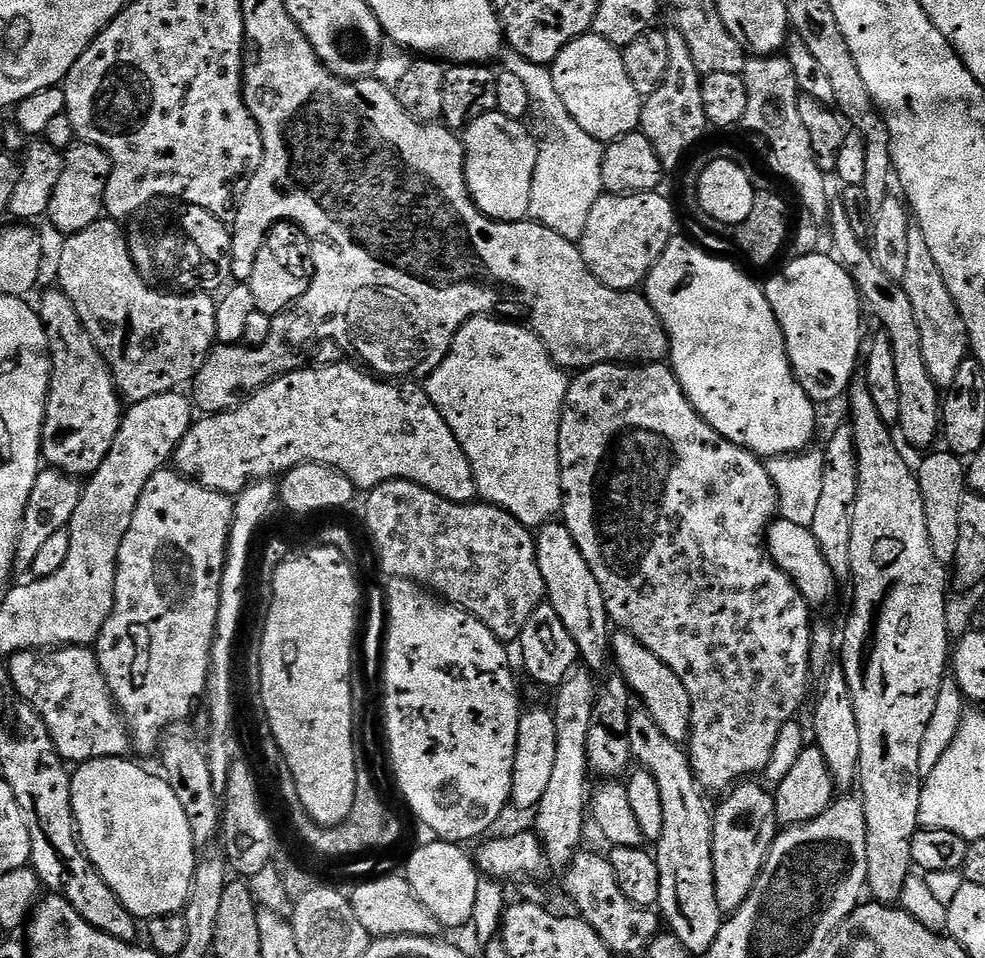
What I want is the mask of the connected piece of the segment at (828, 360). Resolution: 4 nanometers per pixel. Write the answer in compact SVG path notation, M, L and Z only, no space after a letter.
M820 255L792 256L789 264L781 272L774 273L769 278L768 284L763 285L766 298L778 318L778 326L784 335L792 370L796 373L800 385L808 391L809 398L814 402L836 400L839 396L841 399L847 393L857 375L858 365L862 360L862 349L866 344L864 316L860 313L860 308L862 309L860 289L839 259L831 255L830 257Z

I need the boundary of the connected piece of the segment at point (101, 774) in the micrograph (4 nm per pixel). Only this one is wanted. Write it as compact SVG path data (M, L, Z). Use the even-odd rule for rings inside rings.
M103 756L101 760L86 760L77 768L80 769L77 772L75 769L71 773L72 809L74 810L74 818L76 819L76 830L81 845L88 854L88 859L100 871L100 877L108 883L110 890L114 890L114 894L123 902L126 910L130 910L133 916L139 918L141 921L147 922L154 916L170 914L171 912L183 913L184 908L188 905L190 890L192 889L192 879L196 873L198 849L194 838L190 834L190 822L186 818L186 813L182 811L182 802L178 802L178 798L174 795L174 790L170 790L168 781L160 774L151 776L146 769L139 768L132 761L132 758L125 758L123 756Z

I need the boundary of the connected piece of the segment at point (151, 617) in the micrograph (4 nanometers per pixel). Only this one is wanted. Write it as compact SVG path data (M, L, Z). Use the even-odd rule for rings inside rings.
M175 470L156 472L148 479L138 498L138 506L130 518L130 530L126 530L126 538L122 538L122 546L118 550L114 602L110 616L106 618L100 636L94 641L94 651L100 663L100 669L110 686L112 696L116 700L116 707L120 709L120 715L123 716L125 724L128 725L135 751L155 753L169 726L187 721L192 707L199 700L201 703L205 699L208 690L208 673L212 670L212 643L216 637L222 570L224 569L224 559L228 553L228 539L230 538L230 526L233 518L234 500L229 493L216 492L212 488L206 488L203 484L187 479Z

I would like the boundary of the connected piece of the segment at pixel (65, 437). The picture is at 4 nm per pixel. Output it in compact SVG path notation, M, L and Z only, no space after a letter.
M60 287L52 289L38 303L40 320L48 330L48 349L52 355L52 377L46 398L40 451L51 467L69 476L87 478L102 466L120 429L122 397L112 381L112 372L86 330L74 302Z

